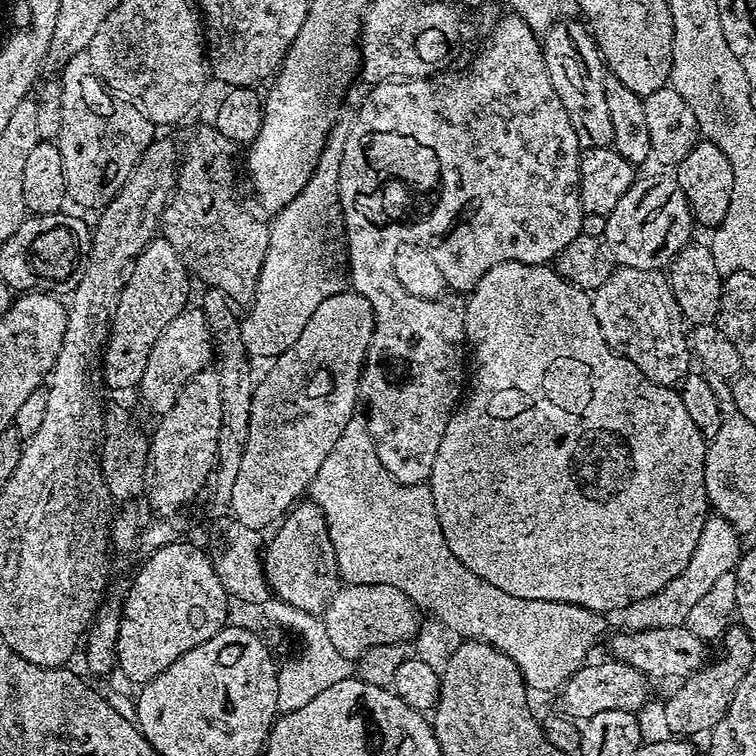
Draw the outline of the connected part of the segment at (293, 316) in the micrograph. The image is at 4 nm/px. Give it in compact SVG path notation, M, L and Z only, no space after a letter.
M329 139L316 169L305 186L292 201L275 213L268 230L268 249L260 277L256 283L256 295L247 305L248 317L245 315L240 321L242 342L253 353L277 351L276 336L294 338L302 334L306 322L310 322L310 314L333 291L332 279L336 271L342 268L342 261L346 256L346 248L342 243L342 217L340 214L340 149L341 141Z

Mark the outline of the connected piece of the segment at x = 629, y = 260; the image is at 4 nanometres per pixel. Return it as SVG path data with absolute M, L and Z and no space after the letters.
M671 175L653 184L632 183L626 194L622 194L618 206L614 206L614 210L608 213L603 224L602 243L608 255L621 268L663 269L671 265L673 256L693 239L692 207Z

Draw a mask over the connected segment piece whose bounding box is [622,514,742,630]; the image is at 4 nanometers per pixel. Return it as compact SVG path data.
M717 514L709 515L702 526L702 534L698 534L698 546L694 546L694 554L690 554L690 562L686 562L682 574L670 578L670 582L666 582L662 590L623 609L623 627L628 630L639 630L642 628L675 628L683 625L692 607L706 594L706 590L710 590L710 586L714 586L715 579L735 569L742 551L740 539L742 539L741 533L729 520Z

